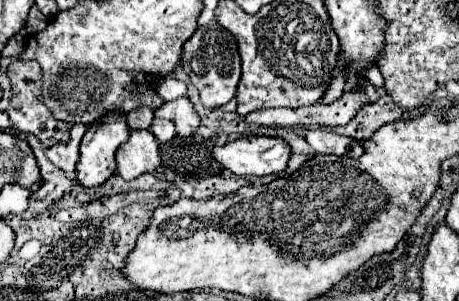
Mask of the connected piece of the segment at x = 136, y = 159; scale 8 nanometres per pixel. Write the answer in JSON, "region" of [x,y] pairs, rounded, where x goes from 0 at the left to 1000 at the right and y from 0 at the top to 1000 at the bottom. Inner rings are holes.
{"region":[[[288,432],[275,478],[253,505],[253,571],[270,598],[336,571],[349,551],[349,492],[327,432]]]}

